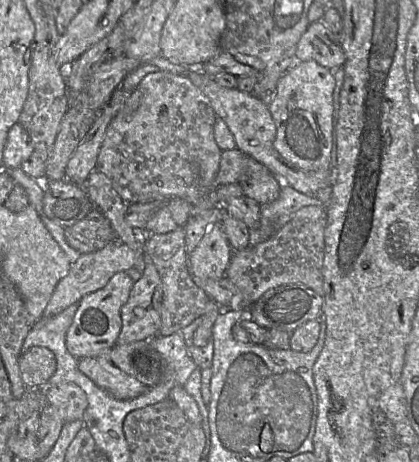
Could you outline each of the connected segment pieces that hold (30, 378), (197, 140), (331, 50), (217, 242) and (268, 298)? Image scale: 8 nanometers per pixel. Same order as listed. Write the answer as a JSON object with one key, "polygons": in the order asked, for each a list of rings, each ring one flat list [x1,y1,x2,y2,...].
{"polygons":[[[33,347,19,358,20,375,26,387,47,384,56,366,54,353,46,347]],[[163,70,147,74,136,89,142,94,140,106,130,115,118,113,112,118,95,169,108,177,114,190,127,204,172,198,198,203,215,188,222,152,214,138,217,116,209,98,186,75]],[[323,20,309,23,297,43,295,62,314,60,328,69,341,68,345,62,340,43]],[[221,224,212,225,193,252,188,255,188,268,192,277,201,279,225,277,233,251]],[[301,283,267,291,250,309,251,320,262,328,293,331,322,316,323,297]]]}

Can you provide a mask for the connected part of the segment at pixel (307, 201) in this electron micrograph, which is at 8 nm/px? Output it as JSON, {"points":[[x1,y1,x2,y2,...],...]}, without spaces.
{"points":[[280,181,276,200,260,205,260,224,249,229,249,245,260,244,277,233,304,206,322,205,320,200,296,191]]}

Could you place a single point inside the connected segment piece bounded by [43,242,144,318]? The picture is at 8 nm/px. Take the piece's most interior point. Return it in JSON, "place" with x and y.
{"place":[91,272]}

